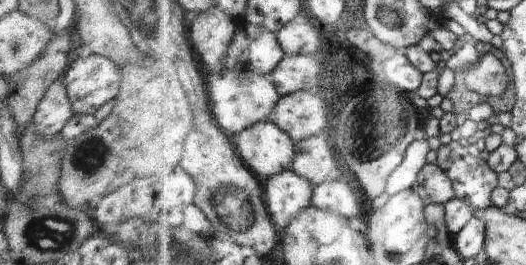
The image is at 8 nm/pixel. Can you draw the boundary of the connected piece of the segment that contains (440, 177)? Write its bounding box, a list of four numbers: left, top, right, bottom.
[412,163,457,205]

